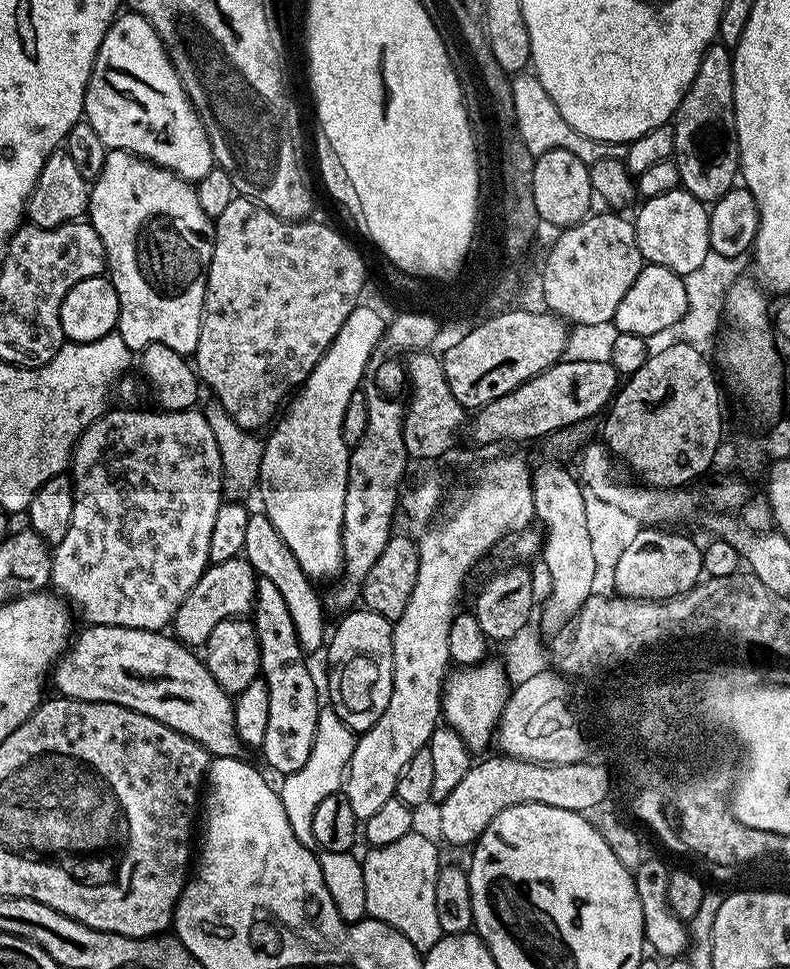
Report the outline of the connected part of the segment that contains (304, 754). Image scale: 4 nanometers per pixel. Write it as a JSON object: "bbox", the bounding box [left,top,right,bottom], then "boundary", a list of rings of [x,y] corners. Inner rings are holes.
{"bbox":[255,579,322,774],"boundary":[[[257,579],[255,616],[256,637],[260,640],[260,671],[270,694],[270,718],[266,722],[262,755],[265,762],[279,774],[297,772],[302,770],[306,758],[310,758],[310,746],[314,746],[322,700],[316,697],[316,680],[304,661],[306,653],[296,637],[290,609],[286,607],[286,601],[274,582]]]}

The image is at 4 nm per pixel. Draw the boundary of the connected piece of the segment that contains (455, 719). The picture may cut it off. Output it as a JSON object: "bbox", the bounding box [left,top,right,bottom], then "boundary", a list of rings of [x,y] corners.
{"bbox":[442,658,510,754],"boundary":[[[493,658],[478,664],[457,667],[449,671],[442,693],[442,720],[447,727],[456,731],[469,752],[479,754],[488,743],[493,743],[498,732],[500,716],[510,691],[509,675],[505,665]]]}

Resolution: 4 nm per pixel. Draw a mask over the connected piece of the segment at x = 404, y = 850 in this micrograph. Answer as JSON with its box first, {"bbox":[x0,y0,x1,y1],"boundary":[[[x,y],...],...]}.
{"bbox":[362,830,442,950],"boundary":[[[413,830],[406,834],[406,838],[390,842],[390,846],[369,847],[367,851],[362,856],[367,915],[406,934],[416,948],[427,950],[434,947],[442,935],[438,926],[438,906],[434,904],[438,874],[442,867],[435,842],[419,830]]]}

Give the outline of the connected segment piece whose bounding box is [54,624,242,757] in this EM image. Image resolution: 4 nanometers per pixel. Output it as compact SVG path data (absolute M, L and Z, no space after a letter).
M94 624L85 627L85 632L75 637L74 643L60 657L54 668L54 684L60 687L59 695L69 700L85 700L86 702L106 702L107 704L117 704L118 706L126 706L130 710L134 710L138 714L146 714L150 718L154 718L158 722L162 722L166 726L170 726L174 730L178 730L183 736L189 736L194 742L198 742L213 757L218 756L235 756L241 755L242 741L234 726L234 703L233 697L222 690L222 686L218 686L218 682L214 682L214 678L210 674L208 665L204 663L199 655L196 656L191 647L185 646L179 640L171 635L165 634L163 631L142 630L141 628L123 628L122 626L114 626L113 624Z

